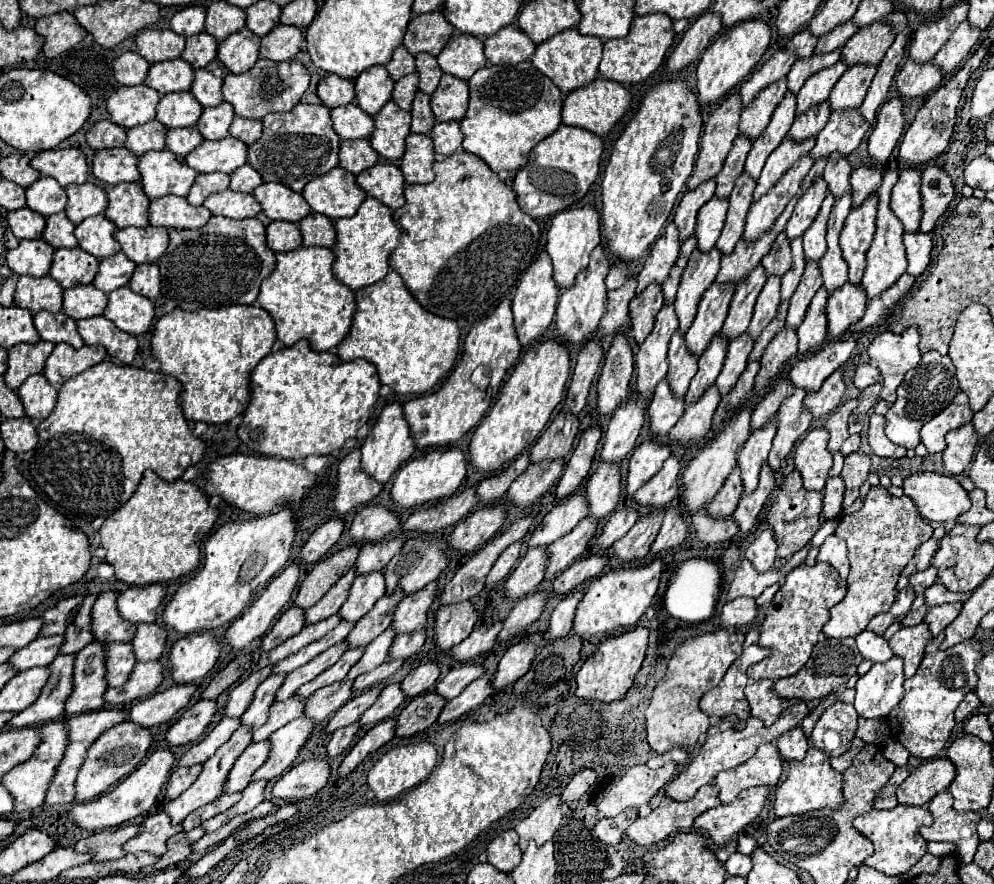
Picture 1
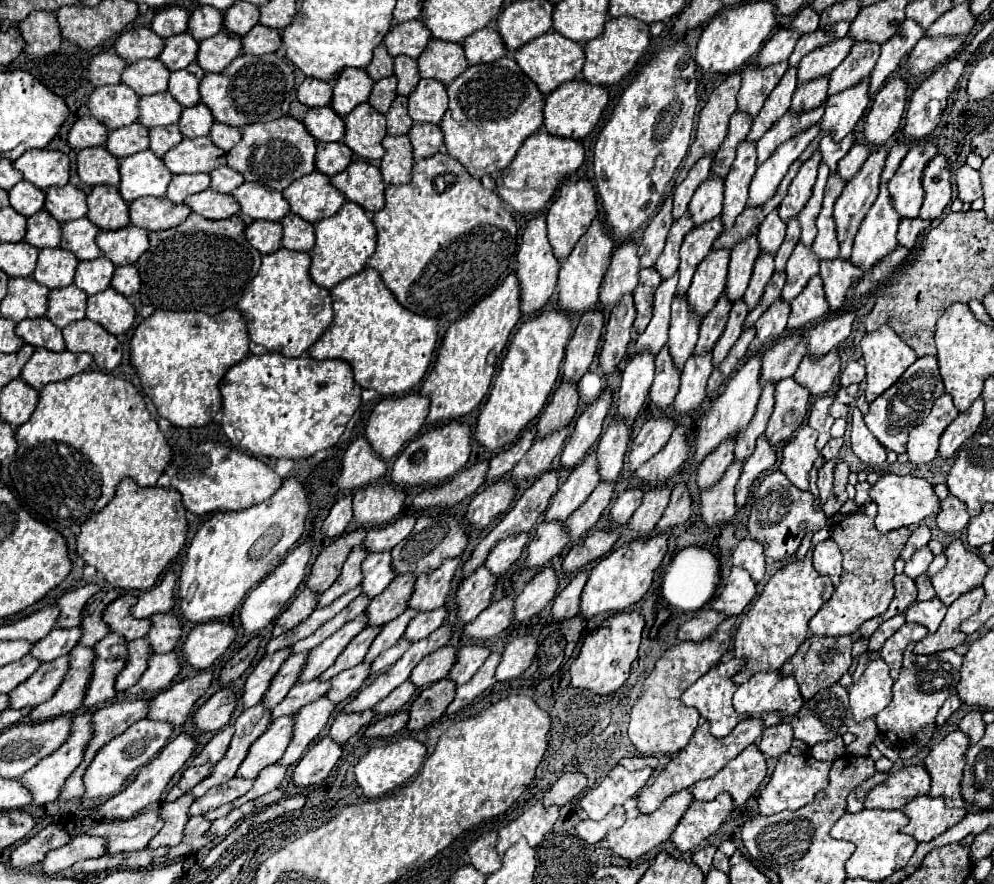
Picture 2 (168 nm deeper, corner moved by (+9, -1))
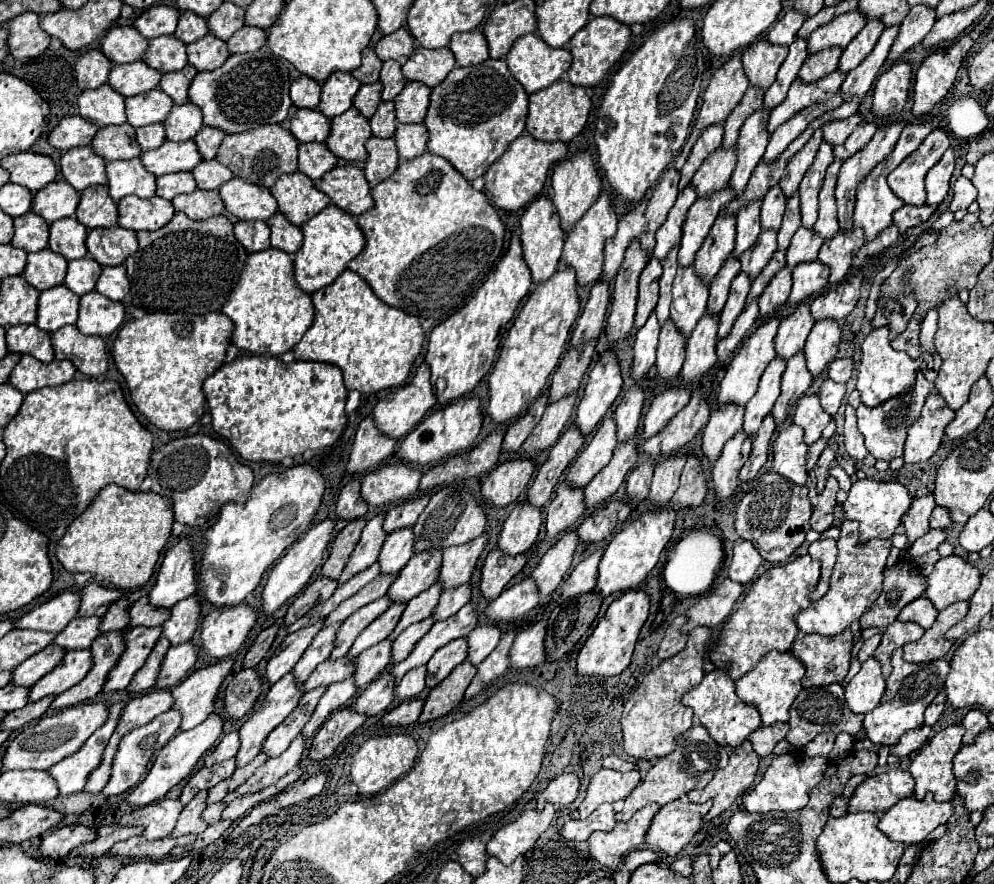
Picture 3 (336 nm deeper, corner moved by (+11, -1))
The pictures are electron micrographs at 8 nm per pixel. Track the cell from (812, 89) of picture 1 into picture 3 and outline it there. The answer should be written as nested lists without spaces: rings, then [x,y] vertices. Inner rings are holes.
[[[855,9],[855,13],[845,13],[843,17],[835,17],[835,21],[831,21],[831,25],[823,25],[819,27],[815,33],[811,33],[809,41],[807,41],[807,53],[815,55],[823,49],[831,49],[831,47],[839,47],[845,49],[849,45],[849,41],[865,27],[867,19]]]

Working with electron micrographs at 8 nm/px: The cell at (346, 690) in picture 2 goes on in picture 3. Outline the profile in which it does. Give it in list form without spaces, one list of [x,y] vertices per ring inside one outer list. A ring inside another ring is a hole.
[[[381,641],[377,645],[373,645],[371,649],[363,651],[361,655],[357,655],[353,661],[355,671],[353,671],[353,681],[357,689],[363,689],[365,685],[369,685],[371,681],[375,681],[375,677],[389,665],[389,655],[391,655],[391,643],[389,641]]]

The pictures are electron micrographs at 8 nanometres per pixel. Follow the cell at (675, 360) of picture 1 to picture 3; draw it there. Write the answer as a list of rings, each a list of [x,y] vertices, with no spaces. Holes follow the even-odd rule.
[[[691,267],[677,269],[673,281],[673,303],[671,303],[671,321],[679,329],[679,333],[689,339],[699,319],[705,315],[709,289],[703,289],[699,281],[695,281],[695,273]]]

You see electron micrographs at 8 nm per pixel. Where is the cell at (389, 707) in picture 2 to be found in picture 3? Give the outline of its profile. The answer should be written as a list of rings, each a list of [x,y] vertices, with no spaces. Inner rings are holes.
[[[421,665],[419,669],[413,669],[411,673],[407,673],[403,677],[403,681],[395,687],[395,699],[397,701],[405,701],[405,699],[413,699],[415,695],[419,695],[425,689],[425,665]]]

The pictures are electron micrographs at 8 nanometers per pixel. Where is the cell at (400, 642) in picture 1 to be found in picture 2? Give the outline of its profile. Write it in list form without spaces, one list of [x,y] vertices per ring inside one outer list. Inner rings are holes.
[[[445,605],[441,609],[429,611],[429,613],[419,613],[415,619],[411,619],[411,623],[405,631],[405,639],[419,641],[419,639],[427,637],[431,631],[435,631],[437,627],[441,627],[445,619],[447,619],[447,607]]]

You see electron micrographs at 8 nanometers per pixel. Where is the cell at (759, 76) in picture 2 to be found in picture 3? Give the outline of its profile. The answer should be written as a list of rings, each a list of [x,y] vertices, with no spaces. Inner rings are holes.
[[[761,39],[755,45],[743,51],[743,67],[749,79],[749,85],[761,91],[767,91],[775,81],[775,75],[781,63],[787,57],[787,47],[771,45],[769,41]]]

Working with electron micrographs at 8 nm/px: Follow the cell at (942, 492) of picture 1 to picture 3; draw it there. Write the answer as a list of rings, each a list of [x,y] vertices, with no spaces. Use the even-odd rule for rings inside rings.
[[[861,479],[855,481],[849,489],[849,497],[843,505],[845,519],[857,519],[861,523],[861,535],[859,541],[869,541],[873,537],[889,539],[895,535],[895,529],[903,523],[905,513],[909,511],[913,503],[913,495],[909,493],[909,487],[897,481],[875,481],[875,479]]]

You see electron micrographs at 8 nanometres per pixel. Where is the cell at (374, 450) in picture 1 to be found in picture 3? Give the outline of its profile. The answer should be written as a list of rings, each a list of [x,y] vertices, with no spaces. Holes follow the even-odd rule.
[[[421,363],[421,367],[413,373],[411,381],[395,391],[391,391],[387,397],[383,397],[375,409],[373,409],[373,419],[375,419],[375,427],[379,429],[379,433],[383,433],[385,437],[391,437],[391,439],[401,439],[405,437],[411,429],[415,429],[423,417],[427,415],[427,411],[431,407],[435,407],[437,401],[435,401],[435,393],[433,393],[433,385],[429,381],[429,369],[425,363]]]

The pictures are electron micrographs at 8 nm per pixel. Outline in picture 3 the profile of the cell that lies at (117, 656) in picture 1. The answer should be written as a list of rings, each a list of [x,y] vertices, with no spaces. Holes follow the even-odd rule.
[[[159,639],[153,647],[153,651],[149,653],[145,665],[133,675],[127,691],[129,693],[143,693],[143,691],[149,691],[155,683],[155,677],[157,677],[157,671],[159,671],[159,665],[167,653],[167,649],[171,647],[171,643],[167,639]]]

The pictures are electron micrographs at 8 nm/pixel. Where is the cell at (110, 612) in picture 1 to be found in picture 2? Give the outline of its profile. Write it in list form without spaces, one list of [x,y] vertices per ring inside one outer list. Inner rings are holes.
[[[123,595],[115,599],[103,613],[103,621],[111,627],[113,633],[121,633],[123,637],[139,639],[145,637],[151,629],[151,619],[135,619],[131,615],[131,607],[137,603],[137,597]]]

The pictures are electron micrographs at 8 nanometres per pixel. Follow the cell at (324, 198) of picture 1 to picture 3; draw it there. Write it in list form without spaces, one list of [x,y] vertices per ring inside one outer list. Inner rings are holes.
[[[301,171],[279,177],[279,181],[271,187],[271,193],[279,203],[279,211],[289,217],[293,225],[307,223],[307,219],[329,205],[327,195],[319,191],[315,183]]]

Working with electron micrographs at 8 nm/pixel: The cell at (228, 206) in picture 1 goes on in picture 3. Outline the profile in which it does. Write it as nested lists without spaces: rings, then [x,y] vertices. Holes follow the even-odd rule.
[[[197,189],[193,193],[175,197],[171,203],[173,203],[175,211],[183,211],[191,219],[209,219],[209,217],[221,215],[225,211],[219,191]]]

